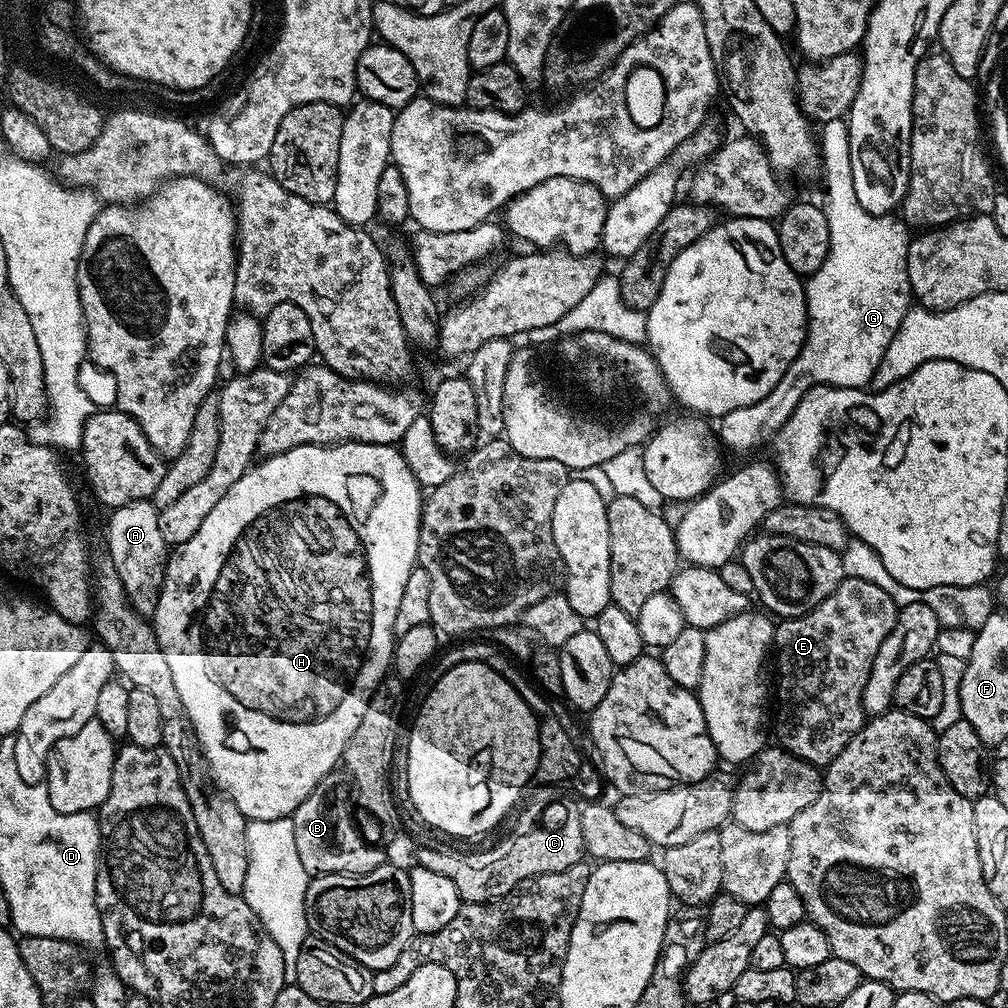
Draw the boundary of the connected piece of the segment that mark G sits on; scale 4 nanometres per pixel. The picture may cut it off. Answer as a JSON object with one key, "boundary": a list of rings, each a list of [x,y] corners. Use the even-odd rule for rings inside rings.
{"boundary":[[[843,117],[831,119],[830,122],[821,125],[818,143],[822,181],[824,180],[822,207],[826,214],[826,226],[830,226],[830,250],[826,254],[826,262],[822,262],[816,273],[807,277],[804,286],[804,297],[808,307],[808,333],[798,358],[790,362],[786,374],[782,374],[782,382],[778,382],[778,386],[774,386],[774,390],[770,390],[766,398],[754,402],[754,406],[730,410],[730,414],[719,417],[719,443],[725,449],[728,447],[734,452],[752,452],[763,444],[765,447],[776,431],[788,421],[790,414],[794,414],[798,402],[802,402],[806,393],[820,384],[835,388],[867,389],[871,385],[886,346],[893,341],[894,334],[902,326],[902,320],[910,307],[912,288],[908,284],[909,229],[903,219],[895,215],[875,216],[862,210],[862,202],[858,202],[858,194],[854,194],[854,174],[850,171],[849,130],[848,123]]]}

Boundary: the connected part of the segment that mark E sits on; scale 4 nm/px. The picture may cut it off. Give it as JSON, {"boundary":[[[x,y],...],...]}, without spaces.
{"boundary":[[[845,578],[839,586],[834,590],[834,594],[830,594],[822,602],[818,602],[818,606],[811,608],[806,614],[784,618],[775,625],[774,628],[774,664],[776,660],[776,672],[780,677],[774,680],[774,700],[780,705],[776,708],[776,736],[779,747],[788,752],[792,756],[797,756],[800,760],[810,762],[814,767],[824,770],[828,765],[834,762],[834,758],[838,758],[838,754],[842,754],[842,750],[846,750],[846,742],[850,742],[850,738],[854,738],[854,734],[858,734],[858,730],[864,727],[866,723],[866,713],[864,711],[864,691],[866,690],[866,682],[870,678],[870,670],[874,666],[874,658],[878,654],[878,646],[882,646],[882,642],[886,642],[886,634],[890,634],[890,630],[894,630],[898,619],[898,607],[894,599],[890,598],[884,590],[879,586],[874,586],[871,582],[864,582],[859,578]]]}

